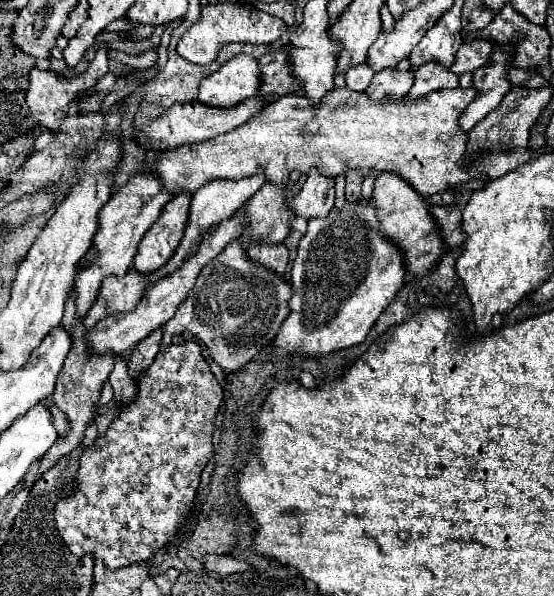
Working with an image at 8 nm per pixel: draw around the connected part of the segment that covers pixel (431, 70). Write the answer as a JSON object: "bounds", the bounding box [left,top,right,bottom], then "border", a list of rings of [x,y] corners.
{"bounds":[409,64,459,98],"border":[[[423,64],[423,68],[415,72],[415,84],[409,96],[421,98],[433,90],[443,88],[459,88],[459,74],[453,74],[449,68],[443,68],[441,64]]]}

